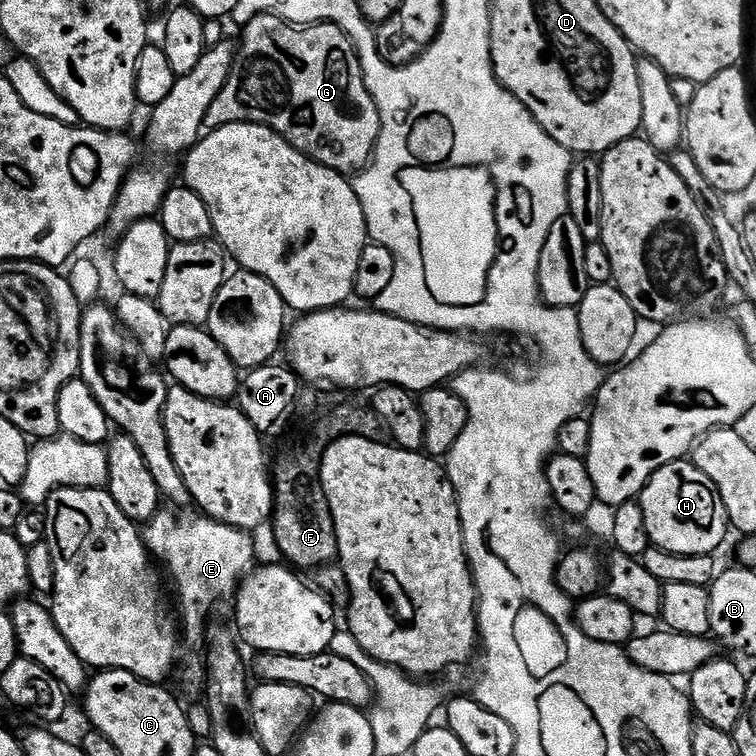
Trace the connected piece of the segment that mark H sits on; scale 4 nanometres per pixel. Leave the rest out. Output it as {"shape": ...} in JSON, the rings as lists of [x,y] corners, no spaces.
{"shape":[[[687,459],[675,460],[658,469],[640,493],[638,503],[642,506],[642,514],[646,514],[649,541],[670,554],[711,556],[730,533],[722,498],[712,487],[710,478]]]}

